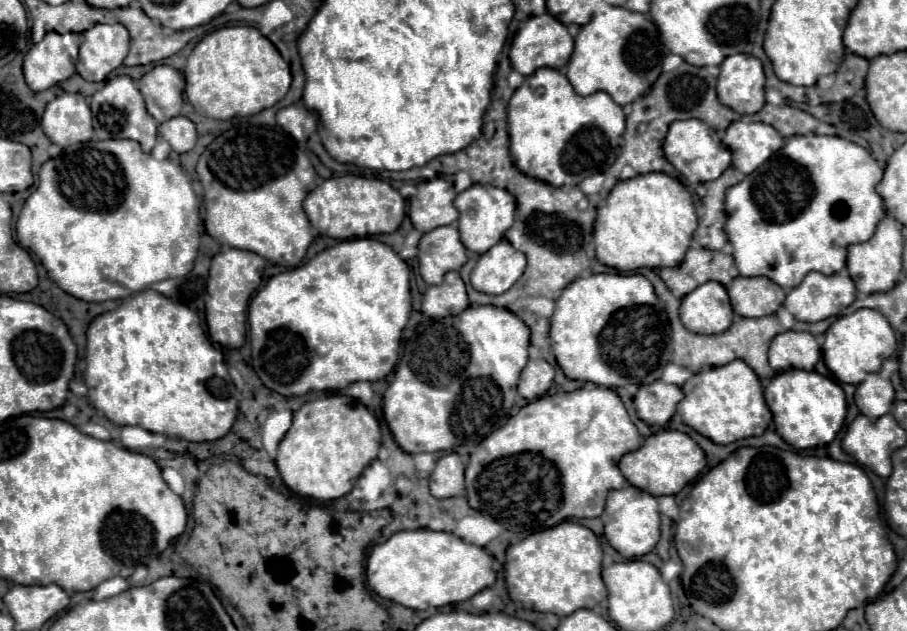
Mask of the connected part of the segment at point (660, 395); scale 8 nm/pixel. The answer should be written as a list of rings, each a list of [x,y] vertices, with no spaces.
[[[655,380],[653,384],[639,388],[639,392],[635,394],[635,408],[645,424],[665,428],[675,414],[677,402],[681,398],[683,392],[679,386]]]

